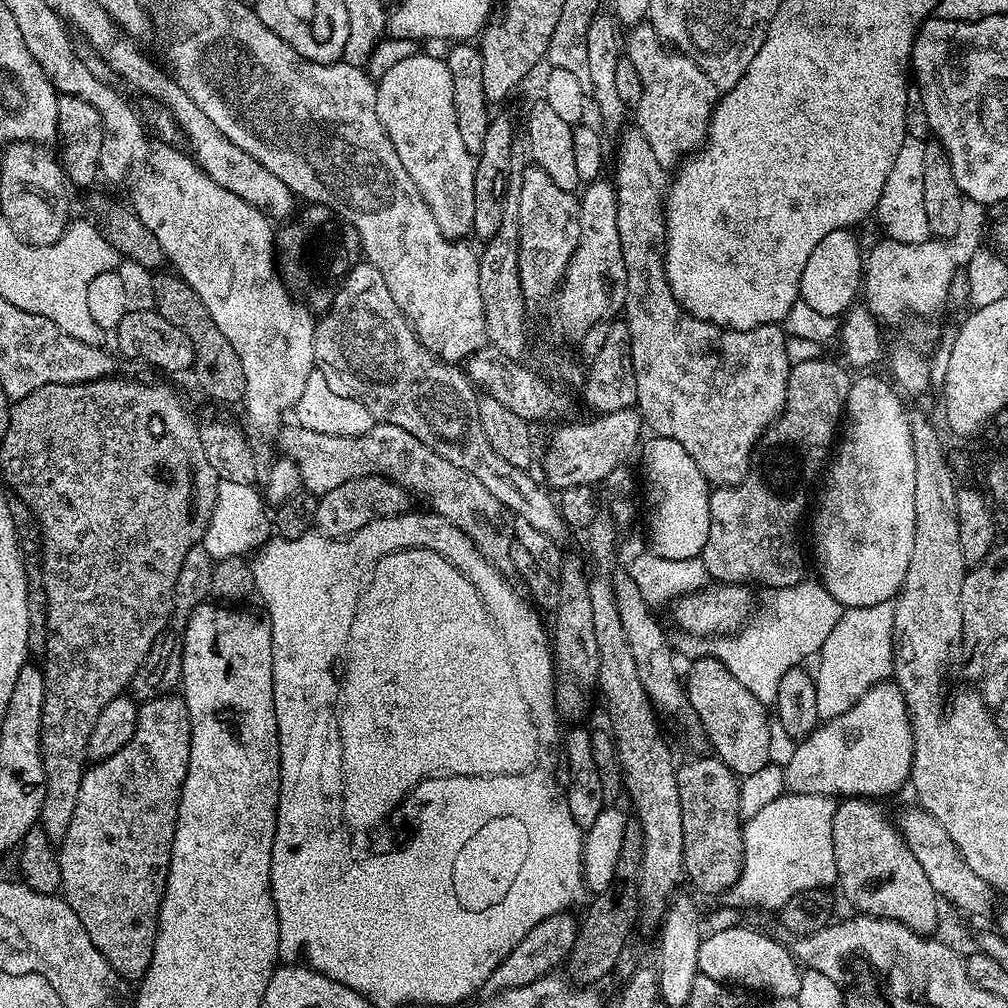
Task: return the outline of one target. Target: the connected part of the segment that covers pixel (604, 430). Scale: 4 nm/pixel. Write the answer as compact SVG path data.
M635 407L606 412L594 419L597 420L588 420L585 424L564 424L549 438L543 476L549 489L599 485L614 469L627 465L628 455L637 451L642 440L640 431L645 431L646 425Z

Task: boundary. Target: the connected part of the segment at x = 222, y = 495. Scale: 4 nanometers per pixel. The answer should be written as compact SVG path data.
M229 480L220 481L214 514L206 526L206 534L202 541L202 547L206 554L212 556L213 561L228 560L232 556L247 557L259 550L273 532L274 524L270 519L266 501L253 485Z

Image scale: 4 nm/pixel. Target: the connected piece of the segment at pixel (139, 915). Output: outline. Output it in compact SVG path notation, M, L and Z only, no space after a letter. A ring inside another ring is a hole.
M169 694L145 700L139 709L134 738L130 738L118 754L110 754L110 758L97 760L85 767L82 787L78 790L78 806L74 806L74 818L70 818L70 830L66 830L66 838L58 844L62 898L70 910L78 914L82 926L86 926L90 942L102 950L102 958L110 962L112 969L125 982L143 980L154 954L160 907L178 822L178 806L190 762L192 733L183 695Z

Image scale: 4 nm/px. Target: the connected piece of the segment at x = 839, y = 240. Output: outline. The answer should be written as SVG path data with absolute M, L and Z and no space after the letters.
M846 228L834 230L826 234L826 238L814 246L814 254L806 258L806 270L802 270L800 283L800 299L806 302L806 306L818 310L818 314L843 317L861 295L865 257L862 250L860 252L856 234Z

